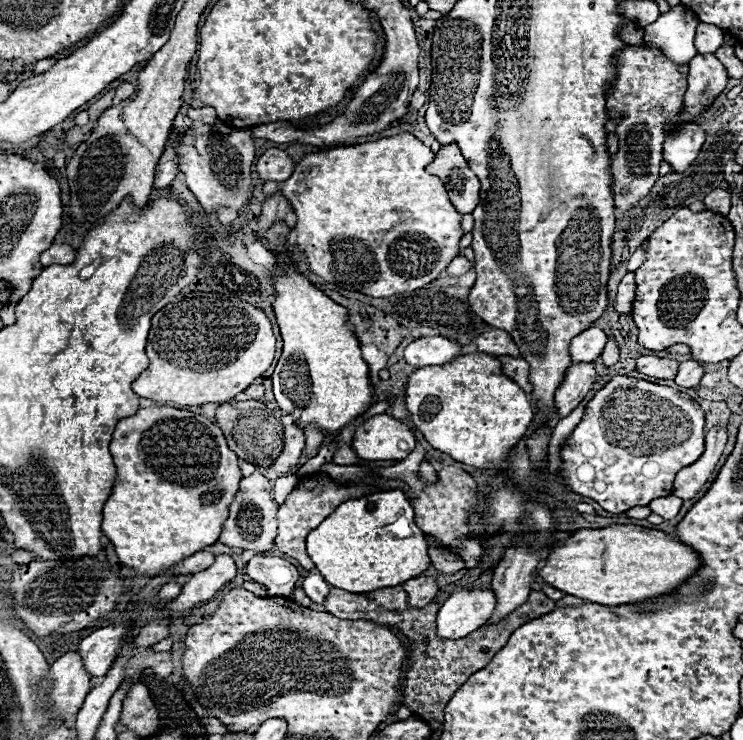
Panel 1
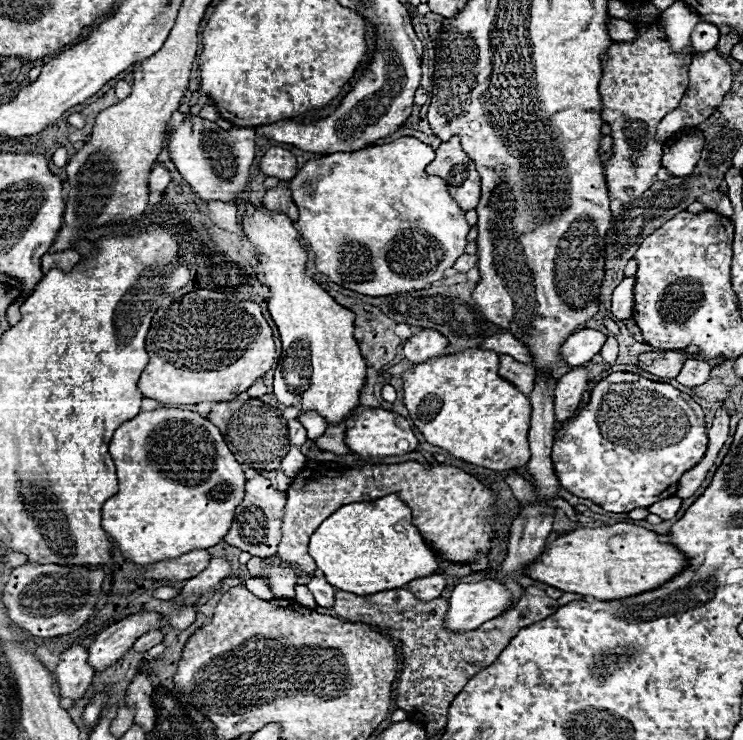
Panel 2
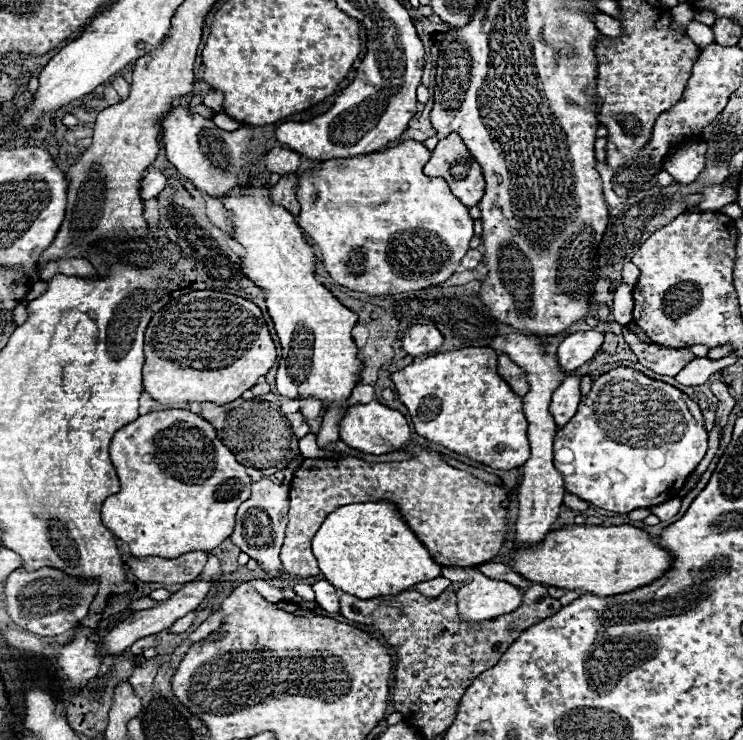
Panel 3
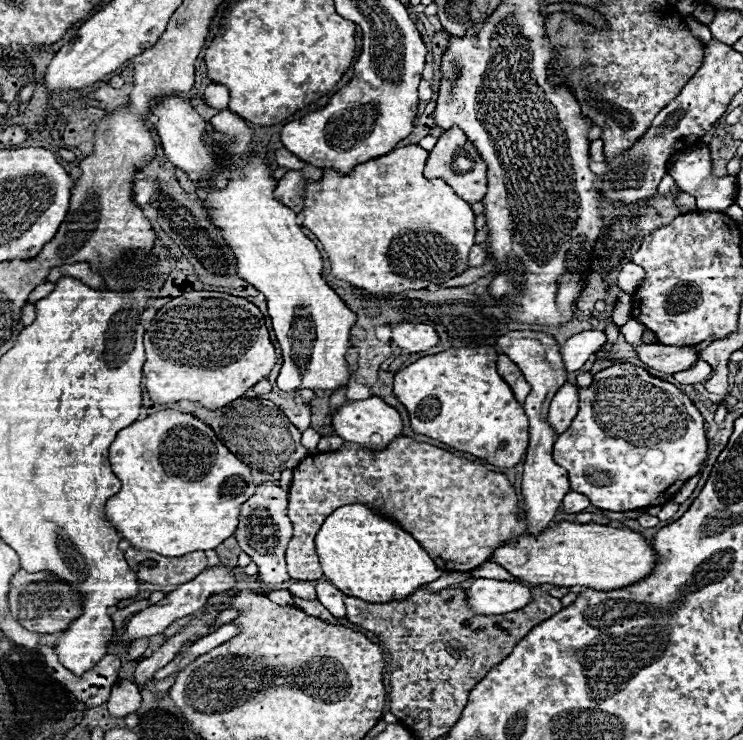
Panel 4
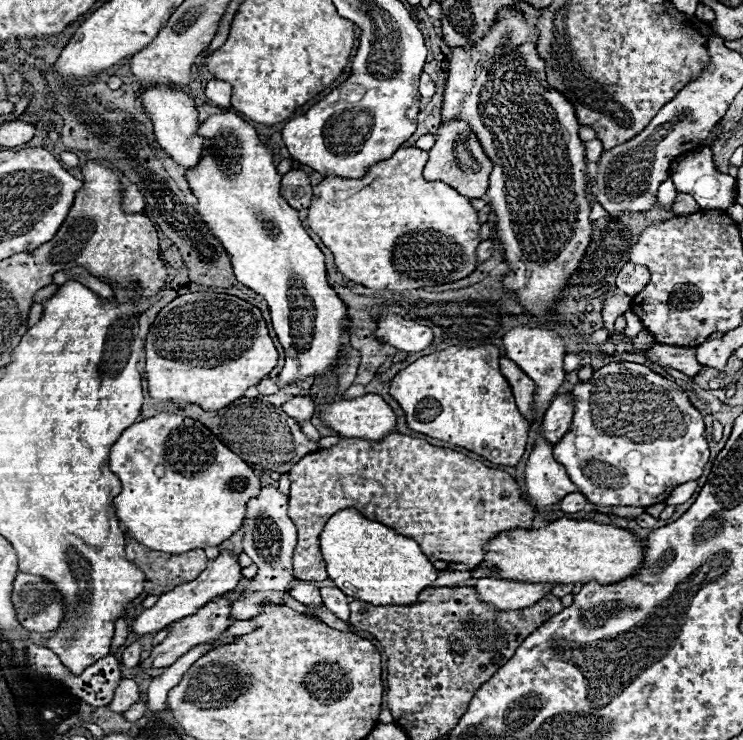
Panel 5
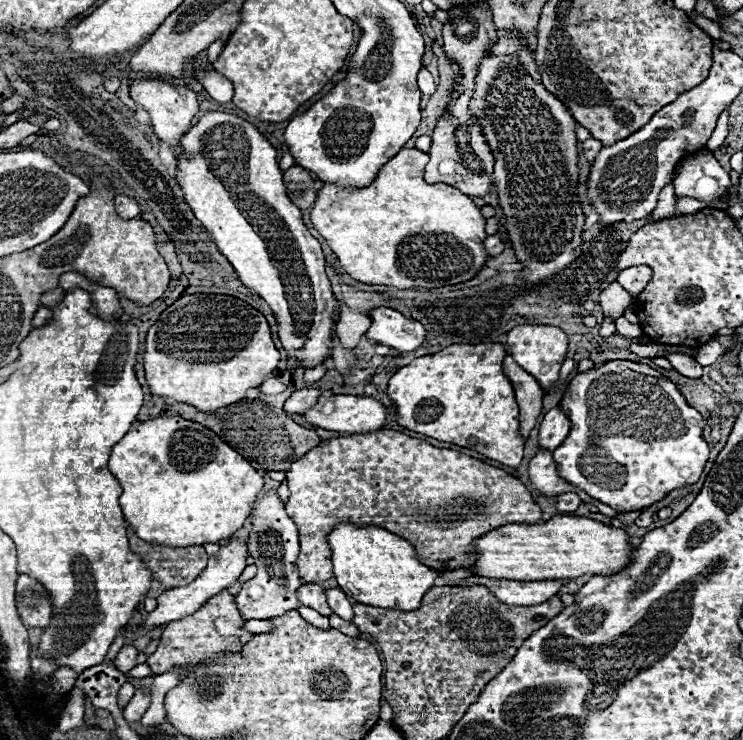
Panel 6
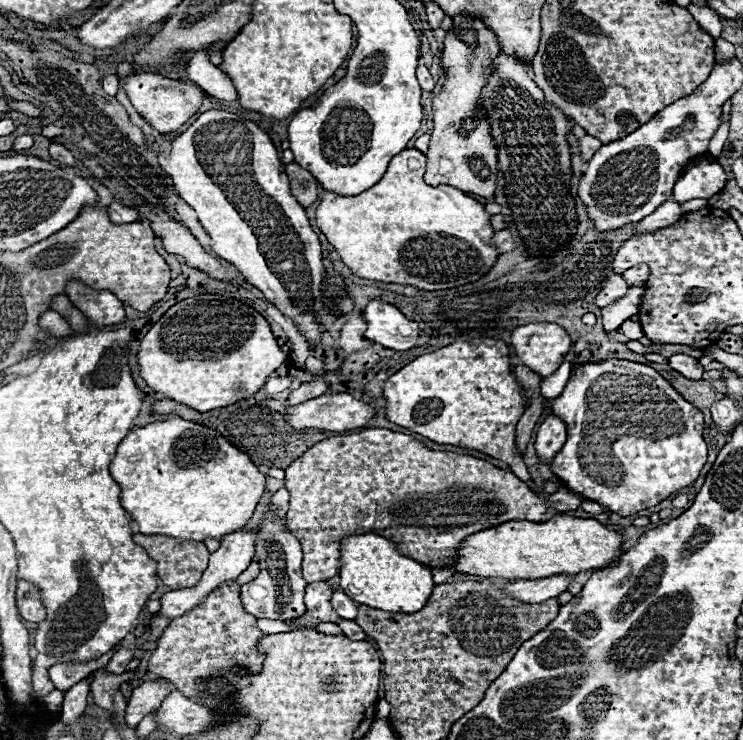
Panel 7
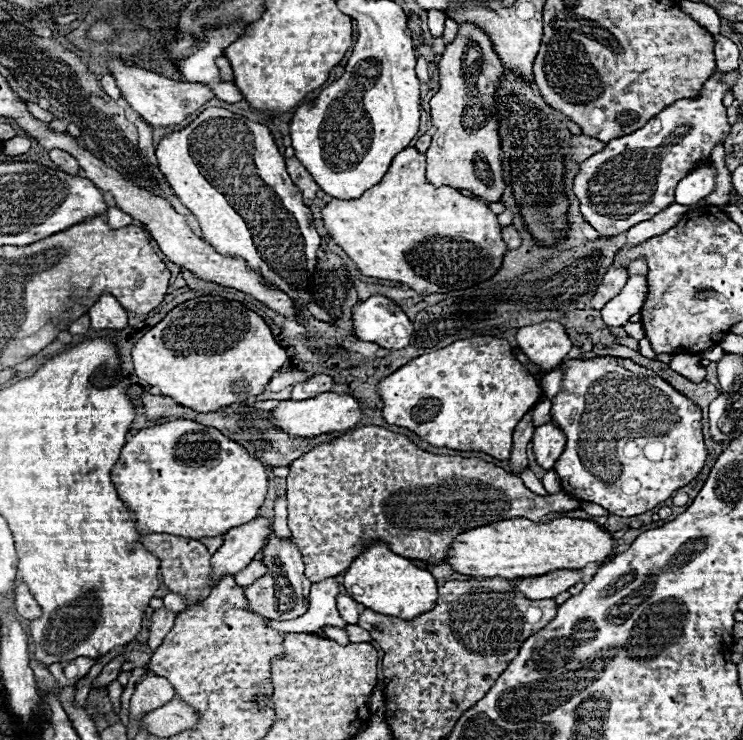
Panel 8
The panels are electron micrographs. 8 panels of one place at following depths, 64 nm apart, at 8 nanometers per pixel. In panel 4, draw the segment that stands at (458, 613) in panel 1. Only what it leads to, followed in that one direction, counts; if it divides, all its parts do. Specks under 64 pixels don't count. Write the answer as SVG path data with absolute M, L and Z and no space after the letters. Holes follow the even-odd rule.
M474 578L472 586L466 588L470 610L478 616L492 616L492 614L508 614L518 608L524 608L530 602L530 588L522 586L520 582L504 582L492 578Z

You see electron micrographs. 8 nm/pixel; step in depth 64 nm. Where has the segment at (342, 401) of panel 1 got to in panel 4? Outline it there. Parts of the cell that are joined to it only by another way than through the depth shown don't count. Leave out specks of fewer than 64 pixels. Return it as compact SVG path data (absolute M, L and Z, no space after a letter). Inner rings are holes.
M222 110L210 118L210 124L216 132L234 136L238 168L230 174L230 184L222 190L200 186L208 192L204 204L212 208L212 222L224 232L224 240L236 254L238 276L266 296L272 328L284 358L276 384L288 394L304 388L336 392L350 382L346 354L350 350L350 328L356 322L356 314L322 280L320 252L302 232L296 214L272 196L276 180L272 178L268 162L254 158L250 152L252 132L246 122L230 110Z

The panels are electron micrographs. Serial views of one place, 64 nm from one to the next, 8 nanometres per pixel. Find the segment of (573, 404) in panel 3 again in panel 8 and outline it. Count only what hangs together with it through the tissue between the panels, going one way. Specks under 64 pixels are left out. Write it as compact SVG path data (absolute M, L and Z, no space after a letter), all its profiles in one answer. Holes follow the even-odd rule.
M546 422L536 428L532 436L532 444L534 444L534 454L538 464L550 470L554 466L554 460L558 460L562 448L566 446L566 436L554 422Z

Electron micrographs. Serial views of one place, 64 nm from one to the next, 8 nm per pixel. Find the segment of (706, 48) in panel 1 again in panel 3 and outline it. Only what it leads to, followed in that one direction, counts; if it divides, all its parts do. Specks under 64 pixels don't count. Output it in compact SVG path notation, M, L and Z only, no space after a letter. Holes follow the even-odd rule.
M692 22L690 28L688 28L688 36L692 38L692 42L704 50L706 46L714 44L714 32L712 32L712 26L706 26L702 22Z

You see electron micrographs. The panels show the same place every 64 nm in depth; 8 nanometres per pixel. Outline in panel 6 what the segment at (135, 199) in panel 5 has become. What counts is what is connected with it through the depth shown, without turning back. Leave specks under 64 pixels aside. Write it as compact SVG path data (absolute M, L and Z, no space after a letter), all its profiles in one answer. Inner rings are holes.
M118 194L114 202L116 202L116 212L118 212L120 218L130 220L130 218L138 218L140 216L140 204L132 196Z

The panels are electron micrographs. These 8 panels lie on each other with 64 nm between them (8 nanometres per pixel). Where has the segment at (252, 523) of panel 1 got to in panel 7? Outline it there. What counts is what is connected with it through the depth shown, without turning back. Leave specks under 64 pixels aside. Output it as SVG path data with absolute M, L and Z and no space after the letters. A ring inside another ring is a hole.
M274 504L268 506L268 512L258 524L254 558L260 564L260 574L252 582L242 584L240 600L244 610L254 618L270 618L270 620L288 620L294 616L302 616L306 612L304 606L306 580L302 578L302 550L296 536L288 530L286 522L282 522L276 516Z

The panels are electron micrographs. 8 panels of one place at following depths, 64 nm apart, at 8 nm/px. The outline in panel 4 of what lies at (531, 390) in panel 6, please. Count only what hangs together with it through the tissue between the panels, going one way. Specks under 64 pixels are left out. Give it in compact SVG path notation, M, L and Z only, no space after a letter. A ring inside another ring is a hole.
M506 354L498 356L498 374L510 384L510 388L514 390L514 396L518 398L518 402L524 402L524 398L530 392L530 384L526 384L522 372L518 370L518 366Z

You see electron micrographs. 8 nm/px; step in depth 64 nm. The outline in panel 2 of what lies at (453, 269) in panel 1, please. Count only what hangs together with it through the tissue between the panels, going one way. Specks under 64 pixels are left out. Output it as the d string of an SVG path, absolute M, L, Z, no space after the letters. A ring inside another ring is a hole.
M462 254L456 262L454 262L454 270L456 272L468 272L472 266L476 266L476 256L468 256L468 254Z

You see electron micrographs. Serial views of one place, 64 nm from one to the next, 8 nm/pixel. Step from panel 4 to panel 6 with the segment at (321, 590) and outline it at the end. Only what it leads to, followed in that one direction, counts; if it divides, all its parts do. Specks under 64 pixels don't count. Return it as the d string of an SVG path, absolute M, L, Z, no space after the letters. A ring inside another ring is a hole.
M330 588L326 590L326 602L334 614L338 614L342 620L352 620L352 602L340 588Z

